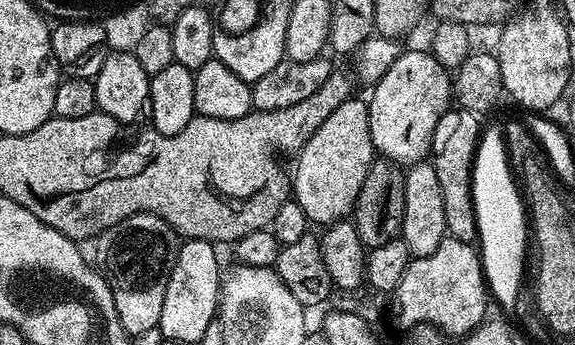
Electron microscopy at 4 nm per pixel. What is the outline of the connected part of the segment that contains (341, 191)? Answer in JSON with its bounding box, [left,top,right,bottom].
[292,97,376,224]

